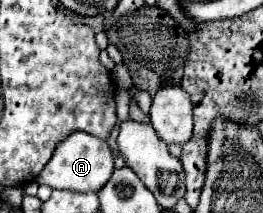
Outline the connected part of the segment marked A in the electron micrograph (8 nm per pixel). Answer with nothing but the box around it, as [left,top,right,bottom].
[35,132,113,192]

